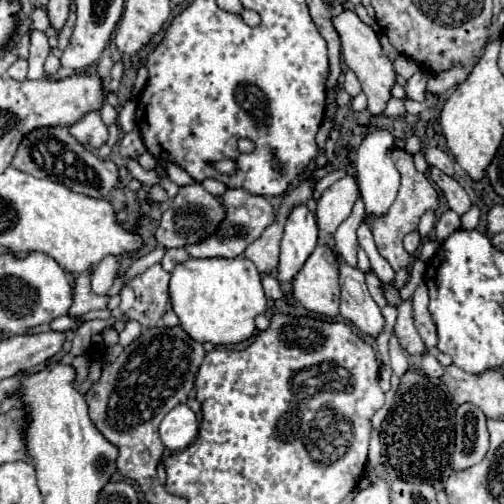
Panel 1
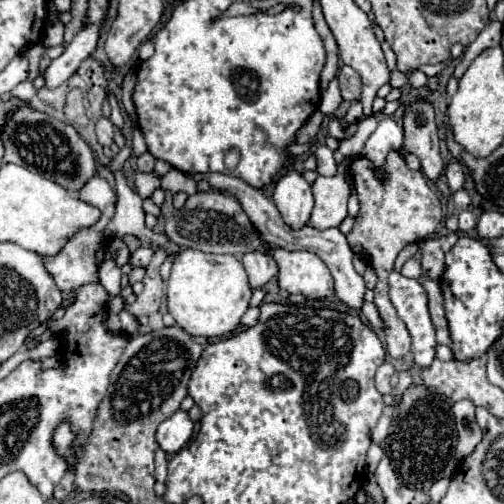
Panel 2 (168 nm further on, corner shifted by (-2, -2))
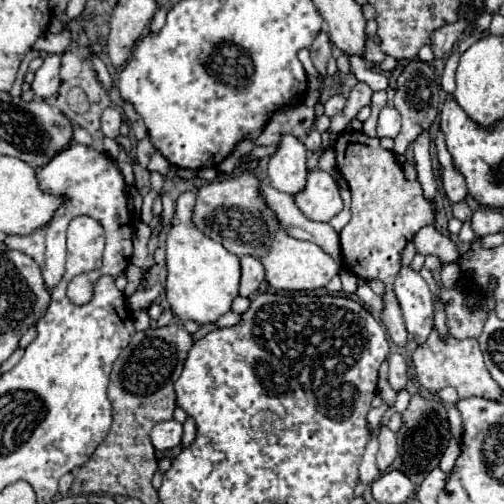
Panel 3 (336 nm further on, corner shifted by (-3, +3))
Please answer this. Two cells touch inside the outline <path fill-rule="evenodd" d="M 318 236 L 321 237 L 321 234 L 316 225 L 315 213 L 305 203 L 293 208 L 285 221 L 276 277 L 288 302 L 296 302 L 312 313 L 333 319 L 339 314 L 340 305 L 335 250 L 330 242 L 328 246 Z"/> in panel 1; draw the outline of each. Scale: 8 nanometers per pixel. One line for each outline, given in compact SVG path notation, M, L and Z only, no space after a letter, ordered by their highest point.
M305 203L293 208L285 221L276 271L276 277L288 302L294 302L293 276L296 276L316 245L321 242L318 236L321 237L321 234L316 225L315 213Z
M321 241L304 262L304 266L293 276L292 296L294 302L310 312L323 315L329 319L339 314L340 285L337 276L337 263L334 246Z

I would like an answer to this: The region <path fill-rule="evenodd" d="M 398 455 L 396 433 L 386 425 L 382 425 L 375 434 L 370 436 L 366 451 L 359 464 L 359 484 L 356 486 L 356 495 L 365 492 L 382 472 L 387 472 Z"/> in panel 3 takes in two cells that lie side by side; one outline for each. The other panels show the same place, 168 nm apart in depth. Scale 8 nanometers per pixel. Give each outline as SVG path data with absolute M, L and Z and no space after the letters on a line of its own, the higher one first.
M382 425L377 430L378 452L376 455L376 463L378 469L387 472L398 455L398 444L396 441L396 433L386 425Z
M376 431L375 434L370 436L366 451L364 451L364 455L359 464L359 484L356 486L356 495L361 495L361 492L365 492L365 488L370 486L382 474L382 471L378 469L376 463L376 455L378 452L377 434L378 432Z

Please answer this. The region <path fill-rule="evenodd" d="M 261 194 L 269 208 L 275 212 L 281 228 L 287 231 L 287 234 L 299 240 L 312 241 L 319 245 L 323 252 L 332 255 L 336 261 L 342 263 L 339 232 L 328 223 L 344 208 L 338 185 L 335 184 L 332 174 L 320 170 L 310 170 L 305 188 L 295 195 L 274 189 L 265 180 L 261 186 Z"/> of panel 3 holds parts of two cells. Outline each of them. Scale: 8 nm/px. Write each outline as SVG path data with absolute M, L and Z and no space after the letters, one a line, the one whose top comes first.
M320 170L308 172L305 188L293 199L303 215L315 222L328 222L344 208L334 176Z
M265 180L261 186L264 201L279 219L279 224L291 237L304 241L312 241L319 245L323 252L332 255L342 263L341 243L339 232L335 231L328 222L315 222L307 219L295 205L293 195L271 187Z

